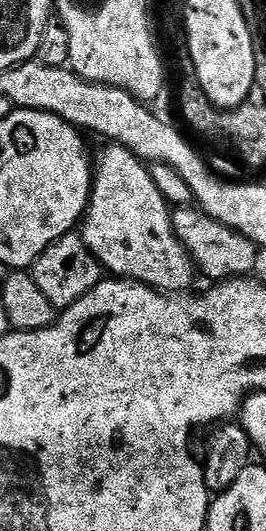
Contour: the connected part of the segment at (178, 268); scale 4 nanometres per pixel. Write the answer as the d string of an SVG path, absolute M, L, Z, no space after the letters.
M108 144L105 147L100 154L100 163L97 161L94 166L92 198L82 219L84 243L88 245L90 252L94 252L101 267L109 275L130 278L133 282L154 286L164 292L191 291L192 281L198 278L196 263L192 261L188 249L181 244L174 232L172 210L162 192L158 192L158 184L154 184L151 169L124 146Z

